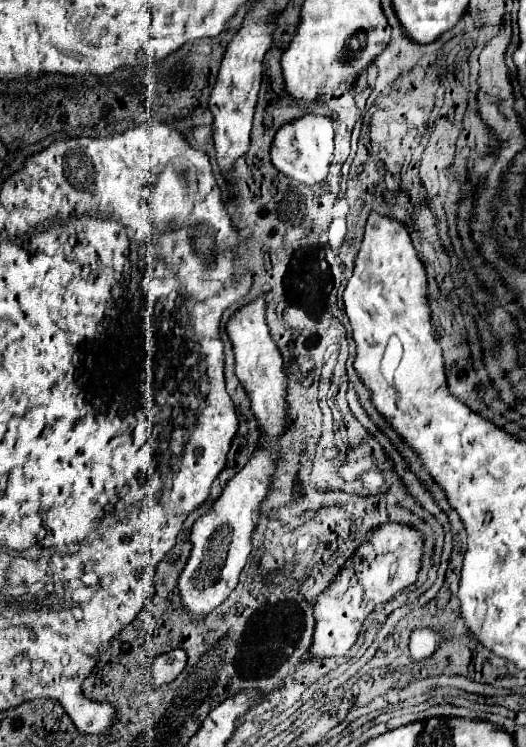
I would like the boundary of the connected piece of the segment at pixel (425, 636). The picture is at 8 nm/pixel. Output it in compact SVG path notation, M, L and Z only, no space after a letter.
M414 630L410 636L410 654L412 660L420 660L426 658L430 654L434 654L434 650L440 644L440 636L430 632L430 630Z

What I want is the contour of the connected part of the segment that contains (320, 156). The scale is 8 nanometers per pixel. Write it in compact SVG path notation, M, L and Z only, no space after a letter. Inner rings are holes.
M306 114L302 118L298 118L296 122L288 122L286 126L282 126L274 138L274 144L272 144L272 150L270 150L270 156L272 156L272 162L276 166L278 172L282 172L284 176L292 178L292 180L298 180L298 182L304 182L304 184L318 184L322 178L326 178L328 174L328 166L330 166L330 154L332 150L328 148L328 144L332 144L332 150L334 150L334 140L332 140L332 122L330 118L326 116L320 116L320 114ZM304 126L312 126L312 128L320 128L318 132L318 138L314 140L314 132L306 132L308 138L300 136L300 128Z

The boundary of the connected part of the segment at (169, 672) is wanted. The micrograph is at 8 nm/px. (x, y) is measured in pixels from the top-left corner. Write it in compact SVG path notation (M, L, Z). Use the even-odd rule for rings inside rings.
M174 648L158 658L154 658L152 668L154 668L154 678L152 678L152 688L158 688L162 684L172 682L184 668L186 668L188 656L182 648Z

